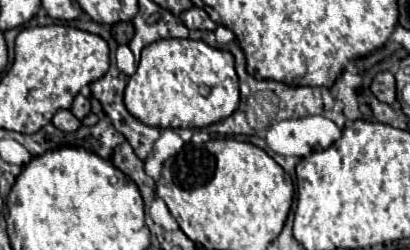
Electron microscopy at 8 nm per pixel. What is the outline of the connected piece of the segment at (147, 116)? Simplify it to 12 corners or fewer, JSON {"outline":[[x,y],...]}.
{"outline":[[193,39],[141,51],[127,111],[201,129],[239,105],[233,55]]}

